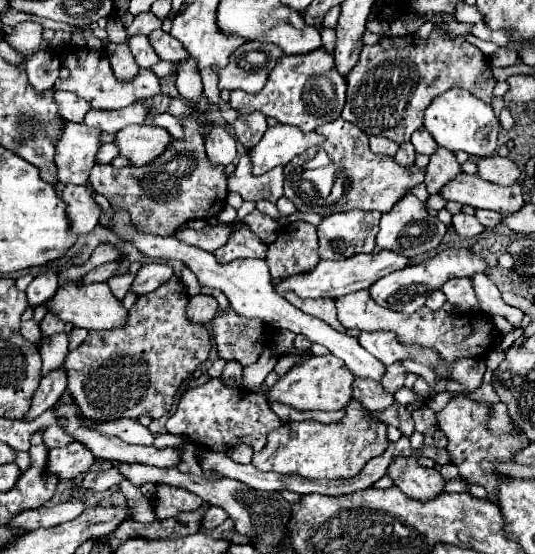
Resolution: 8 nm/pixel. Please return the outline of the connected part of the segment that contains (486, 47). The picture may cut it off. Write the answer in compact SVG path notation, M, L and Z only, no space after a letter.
M472 34L466 36L466 41L476 45L476 47L478 47L487 57L489 57L492 53L495 53L499 48L496 44L478 39Z

